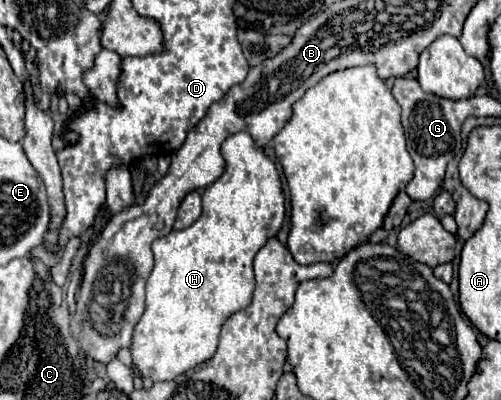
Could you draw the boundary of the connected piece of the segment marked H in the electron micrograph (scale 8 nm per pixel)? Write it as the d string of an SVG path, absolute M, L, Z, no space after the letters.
M237 132L233 136L229 136L223 144L221 144L221 156L225 160L225 172L221 174L219 180L215 180L211 186L205 188L203 192L203 214L199 216L199 220L195 224L191 224L189 228L185 230L171 230L167 236L163 238L157 238L153 242L153 254L155 254L155 268L147 280L147 300L145 300L145 312L139 320L139 324L135 326L135 332L133 332L133 346L131 346L131 356L133 356L133 362L135 366L139 368L139 372L145 376L145 378L151 378L153 382L165 382L165 380L173 380L177 378L179 374L207 362L215 350L217 350L217 338L219 338L219 330L223 326L223 322L247 308L251 304L251 296L253 296L253 284L255 284L255 278L253 278L253 258L255 254L267 244L269 238L275 238L283 226L283 220L285 220L285 196L283 196L283 186L281 186L281 176L279 176L279 170L275 166L275 160L269 158L263 148L259 148L253 138L247 134L247 132Z

